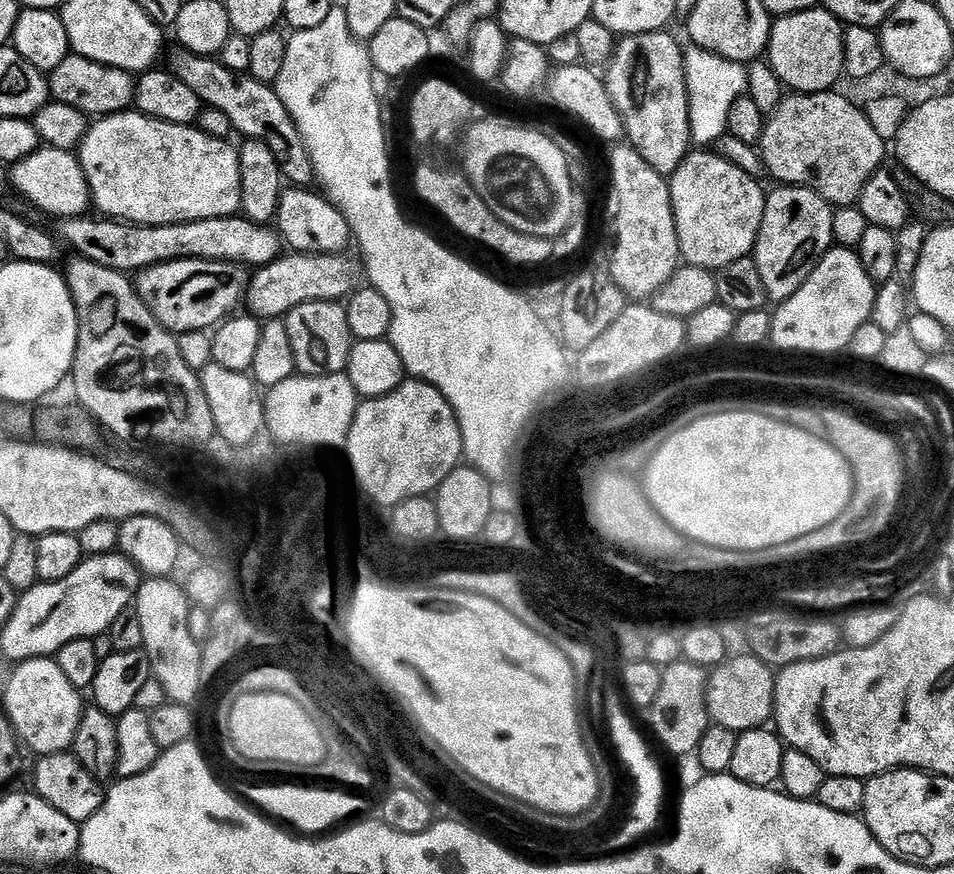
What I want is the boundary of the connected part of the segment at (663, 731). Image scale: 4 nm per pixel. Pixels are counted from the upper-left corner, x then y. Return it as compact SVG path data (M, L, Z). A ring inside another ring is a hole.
M681 662L673 668L664 668L661 678L661 692L657 702L650 711L652 717L651 731L664 736L672 748L686 752L689 748L699 753L700 744L704 741L710 727L708 714L708 678L709 673L696 664Z

